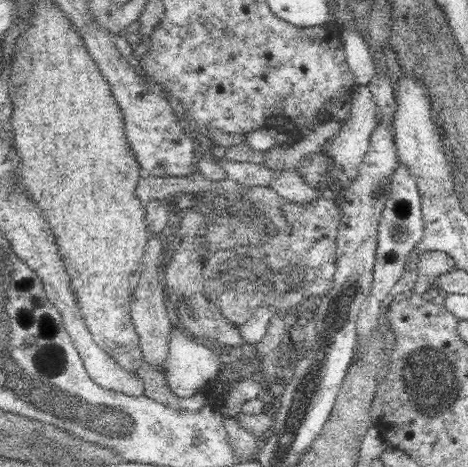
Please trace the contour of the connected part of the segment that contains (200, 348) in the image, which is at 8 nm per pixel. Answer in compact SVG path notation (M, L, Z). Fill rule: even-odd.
M173 327L169 334L168 356L165 360L165 374L170 390L180 398L186 398L206 388L214 381L220 371L221 351L216 345L200 342L186 334L181 327Z

